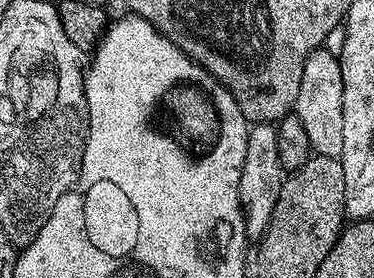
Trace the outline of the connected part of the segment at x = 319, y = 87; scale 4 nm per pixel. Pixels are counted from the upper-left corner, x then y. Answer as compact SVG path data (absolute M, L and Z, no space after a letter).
M327 49L313 51L304 61L304 73L300 77L300 93L294 102L294 111L304 130L314 155L327 155L338 159L344 149L344 109L342 108L342 64L339 56Z

